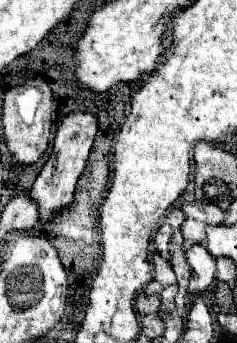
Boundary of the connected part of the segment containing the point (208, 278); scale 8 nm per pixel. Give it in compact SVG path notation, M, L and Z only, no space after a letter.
M193 245L187 251L187 261L193 269L191 281L189 281L189 293L199 295L203 291L209 291L209 287L215 281L215 271L217 271L217 261L211 257L211 253L205 249L205 245Z

